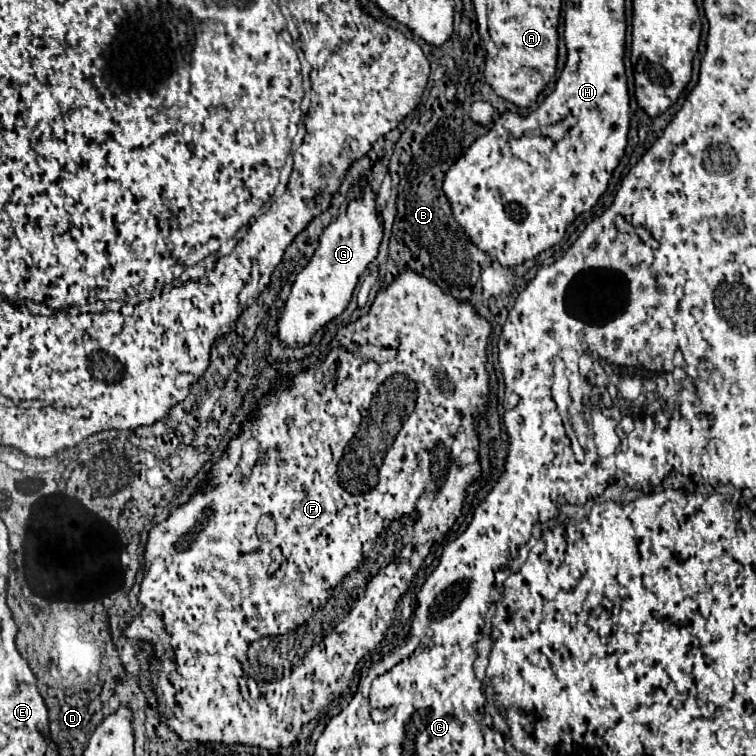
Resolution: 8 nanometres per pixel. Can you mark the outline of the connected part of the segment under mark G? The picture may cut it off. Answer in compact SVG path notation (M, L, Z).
M364 175L362 179L352 183L352 189L348 191L344 205L340 207L338 217L322 231L316 253L298 273L292 285L278 331L278 337L288 347L306 345L324 323L338 317L346 309L360 273L378 255L382 233L384 223L382 215L376 209L376 193L370 189L368 177Z

